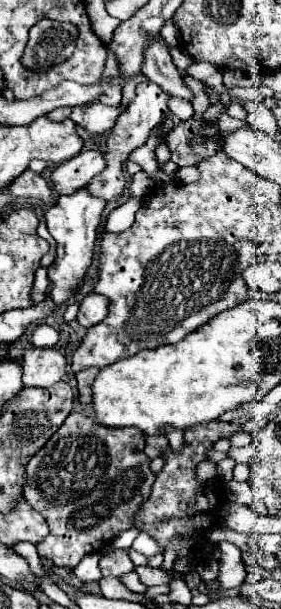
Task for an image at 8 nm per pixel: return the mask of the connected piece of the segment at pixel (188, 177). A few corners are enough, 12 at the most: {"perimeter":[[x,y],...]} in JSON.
{"perimeter":[[181,167],[177,179],[193,183],[199,179],[197,167]]}

